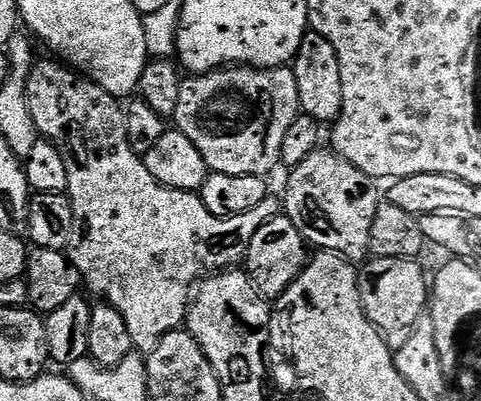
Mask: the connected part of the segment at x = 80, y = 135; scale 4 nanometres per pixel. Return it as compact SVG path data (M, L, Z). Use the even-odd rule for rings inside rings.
M57 59L49 60L53 61L38 60L34 64L30 78L27 79L26 99L27 107L30 108L31 119L37 126L38 134L44 140L52 141L54 145L58 145L67 163L67 183L69 184L67 192L71 199L71 207L75 211L75 227L71 227L71 239L67 250L69 261L79 271L84 288L86 290L89 288L91 292L98 293L101 296L98 298L104 299L108 304L115 306L119 315L123 315L123 323L127 323L127 331L131 331L134 350L142 355L147 355L151 351L155 351L155 347L159 343L159 339L163 339L163 335L167 335L173 329L182 328L186 324L191 290L206 274L210 271L225 271L230 267L240 266L244 262L247 231L258 229L267 220L267 217L261 209L252 209L243 215L235 215L234 217L211 215L211 211L207 211L203 199L196 192L188 193L182 189L172 189L159 184L155 175L151 175L151 171L147 171L142 154L135 152L127 139L125 110L122 102L111 96L103 87L96 85L94 81L90 81L88 77L78 73L76 69Z

